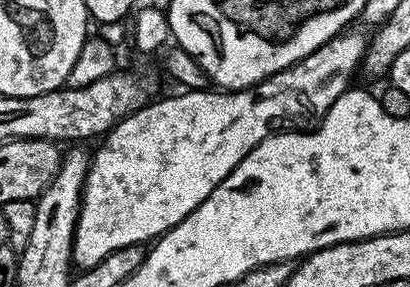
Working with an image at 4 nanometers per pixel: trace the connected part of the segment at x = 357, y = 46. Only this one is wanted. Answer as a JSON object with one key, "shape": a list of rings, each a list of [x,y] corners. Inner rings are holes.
{"shape":[[[352,28],[347,32],[337,34],[335,38],[330,39],[326,44],[322,44],[322,48],[310,52],[310,56],[298,60],[290,68],[286,68],[282,72],[274,72],[274,76],[270,76],[264,82],[259,82],[256,86],[248,87],[247,90],[209,88],[206,90],[176,92],[180,94],[174,95],[173,98],[160,98],[157,102],[156,99],[149,101],[147,106],[143,106],[138,112],[134,112],[128,115],[127,118],[123,118],[121,122],[116,123],[107,134],[103,135],[102,141],[99,143],[99,145],[101,144],[100,151],[91,155],[88,164],[88,175],[84,181],[84,192],[80,199],[80,215],[76,221],[76,235],[72,245],[73,263],[81,271],[86,271],[94,268],[102,260],[106,260],[106,256],[110,256],[110,252],[118,252],[118,248],[151,243],[159,238],[161,234],[166,233],[167,230],[173,230],[182,220],[186,220],[190,216],[190,212],[194,212],[194,208],[198,208],[198,204],[202,204],[202,200],[206,200],[206,196],[210,196],[214,192],[214,188],[218,188],[218,184],[222,184],[222,180],[226,180],[226,176],[230,176],[230,172],[234,172],[236,165],[255,146],[262,144],[262,140],[266,140],[271,134],[279,134],[281,131],[307,132],[316,129],[326,116],[326,112],[330,112],[332,105],[353,85],[352,77],[361,73],[361,66],[364,54],[367,52],[369,39],[367,33],[365,35],[359,34],[356,28]]]}

